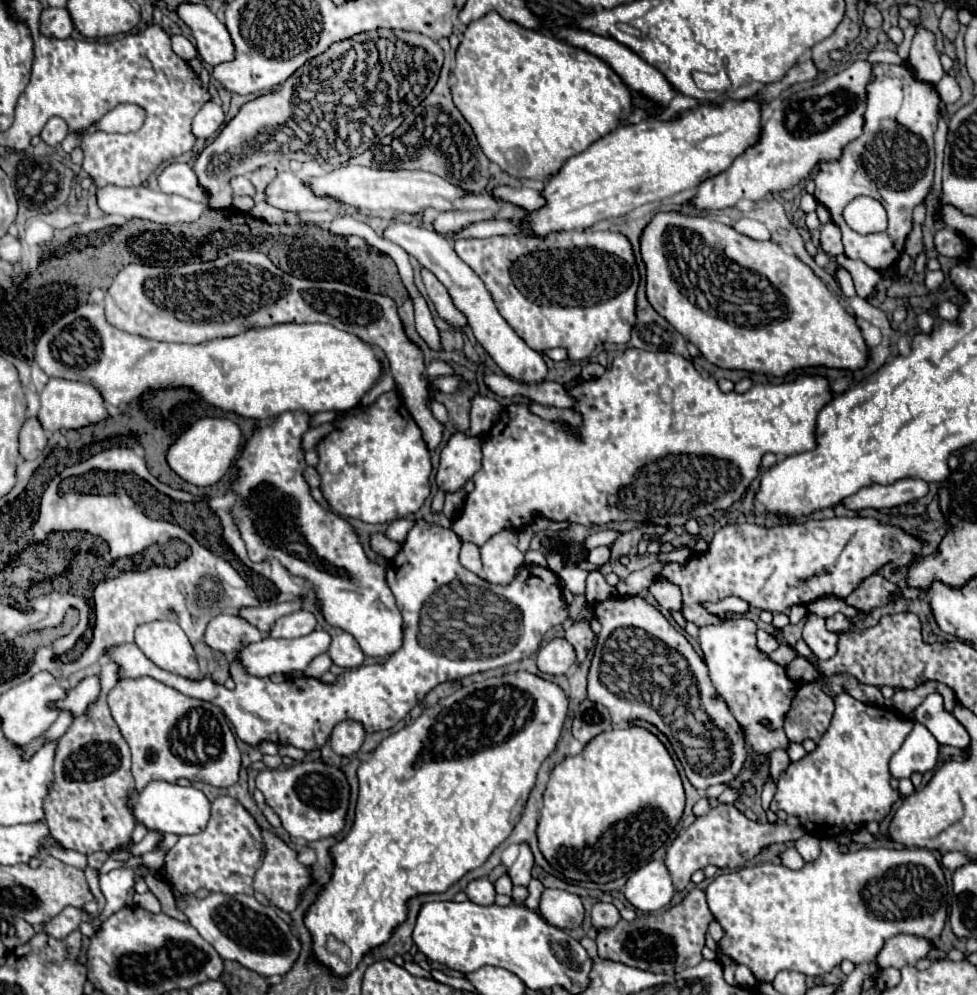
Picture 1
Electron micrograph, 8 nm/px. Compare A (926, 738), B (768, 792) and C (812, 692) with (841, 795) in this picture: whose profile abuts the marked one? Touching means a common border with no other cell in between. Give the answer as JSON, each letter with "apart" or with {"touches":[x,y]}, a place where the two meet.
{"A":{"touches":[897,750]},"B":{"touches":[775,794]},"C":{"touches":[831,718]}}

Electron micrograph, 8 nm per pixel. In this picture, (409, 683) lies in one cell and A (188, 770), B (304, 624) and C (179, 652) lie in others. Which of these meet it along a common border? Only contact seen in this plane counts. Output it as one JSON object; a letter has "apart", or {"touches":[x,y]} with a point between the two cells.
{"A":{"touches":[187,696]},"B":"apart","C":{"touches":[163,668]}}

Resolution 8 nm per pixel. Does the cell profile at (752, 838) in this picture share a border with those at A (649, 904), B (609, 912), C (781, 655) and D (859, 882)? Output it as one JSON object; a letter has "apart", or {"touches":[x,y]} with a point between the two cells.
{"A":{"touches":[669,872]},"B":"apart","C":"apart","D":{"touches":[736,868]}}

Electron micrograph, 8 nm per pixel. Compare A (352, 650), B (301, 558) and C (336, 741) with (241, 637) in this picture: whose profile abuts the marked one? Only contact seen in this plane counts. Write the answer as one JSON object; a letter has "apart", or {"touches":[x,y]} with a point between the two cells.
{"A":"apart","B":"apart","C":"apart"}

